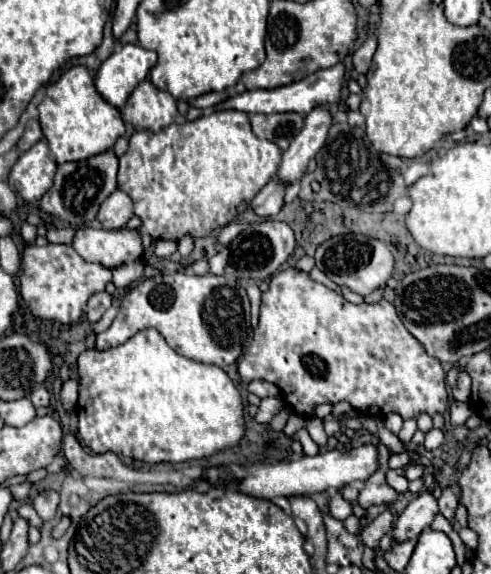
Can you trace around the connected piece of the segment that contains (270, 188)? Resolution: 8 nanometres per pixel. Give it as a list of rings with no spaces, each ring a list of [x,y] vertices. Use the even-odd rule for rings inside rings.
[[[278,177],[270,179],[250,203],[252,209],[256,211],[256,215],[274,217],[284,205],[284,191],[286,191],[286,185],[282,185],[282,181],[278,181]]]

